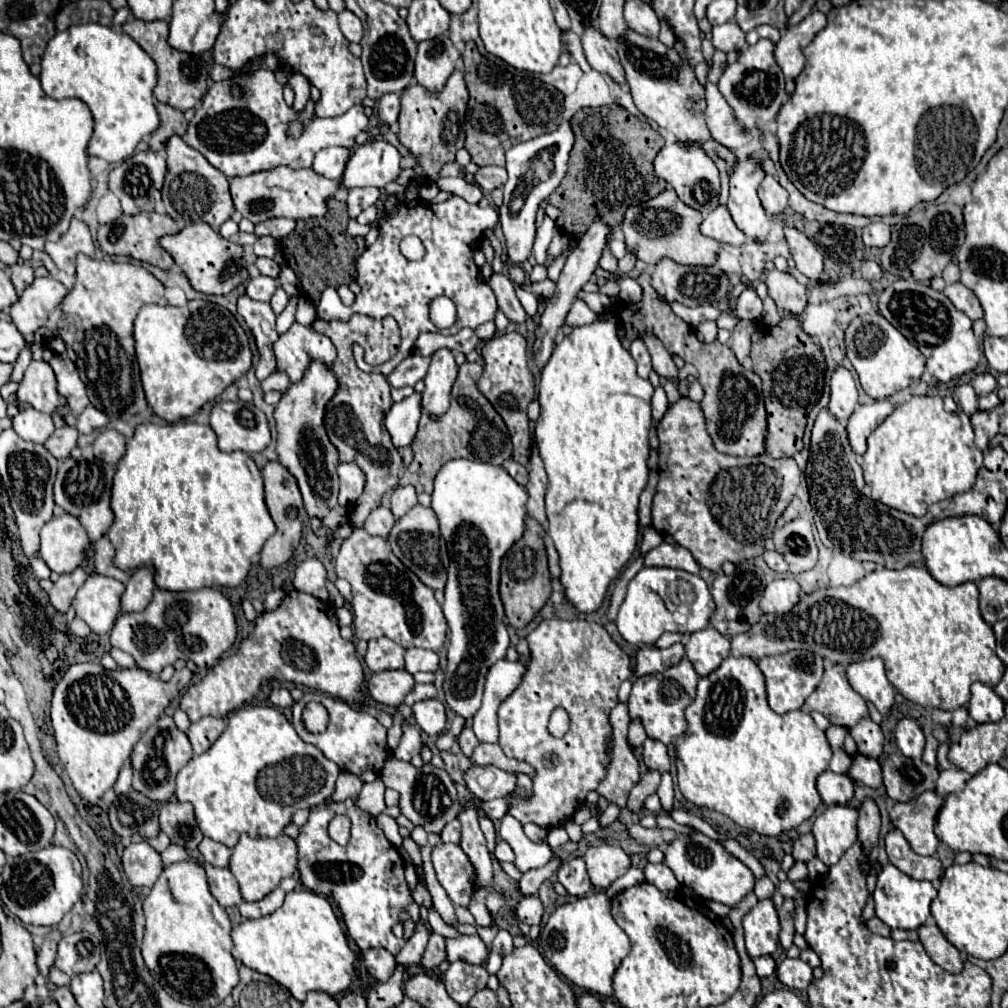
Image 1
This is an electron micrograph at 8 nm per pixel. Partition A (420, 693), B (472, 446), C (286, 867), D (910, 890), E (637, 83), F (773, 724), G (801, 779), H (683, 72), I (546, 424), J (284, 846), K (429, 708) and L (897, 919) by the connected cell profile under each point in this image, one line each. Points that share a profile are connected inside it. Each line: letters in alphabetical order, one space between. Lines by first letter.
A
B
C J
D L
E H
F G
I
K

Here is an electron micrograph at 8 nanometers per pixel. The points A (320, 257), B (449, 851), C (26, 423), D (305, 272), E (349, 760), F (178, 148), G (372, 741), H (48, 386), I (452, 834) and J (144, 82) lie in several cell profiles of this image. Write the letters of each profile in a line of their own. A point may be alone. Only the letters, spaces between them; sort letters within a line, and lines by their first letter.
A D
B
C
E G
F
H
I
J

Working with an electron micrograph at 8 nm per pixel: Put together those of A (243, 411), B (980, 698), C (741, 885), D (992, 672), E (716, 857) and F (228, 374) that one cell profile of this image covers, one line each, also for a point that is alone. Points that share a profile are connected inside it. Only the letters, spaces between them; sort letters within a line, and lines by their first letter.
A
B
C E
D
F

